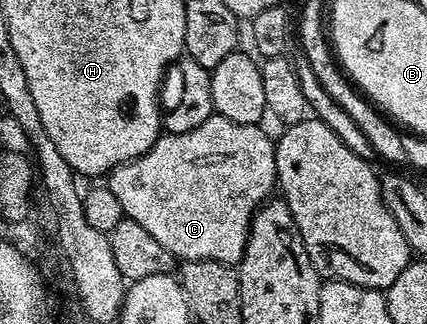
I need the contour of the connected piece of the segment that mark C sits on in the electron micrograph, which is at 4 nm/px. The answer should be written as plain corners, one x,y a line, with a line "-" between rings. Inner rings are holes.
214,112
207,120
203,120
203,124
199,124
199,128
191,128
191,132
183,132
182,134
162,133
158,137
157,143
146,154
130,162
125,162
121,166
116,166
116,168
109,171
107,185
111,192
115,192
115,200
119,200
122,215
135,220
135,224
139,224
150,236
155,236
155,240
159,240
159,244
163,244
163,248
167,248
167,252
171,252
174,259
186,262
191,260
215,260
216,262
222,262
224,266
233,266
240,263
245,251
253,214
261,207
261,203
274,193
275,187
278,185
275,142
272,137
269,139
261,129
260,125
235,124
235,120
227,120
222,114

